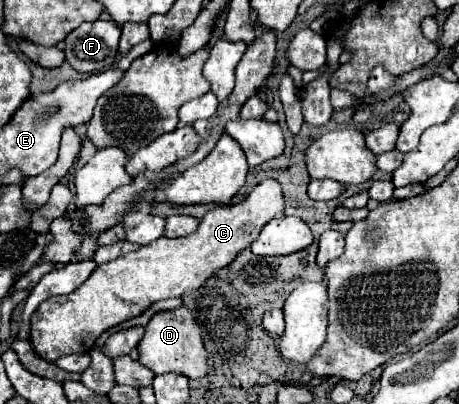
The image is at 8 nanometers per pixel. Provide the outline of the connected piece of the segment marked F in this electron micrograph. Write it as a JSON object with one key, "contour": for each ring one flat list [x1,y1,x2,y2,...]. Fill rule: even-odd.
{"contour":[[83,22,65,38,65,60,77,72,101,72,115,64,121,28,115,22]]}

